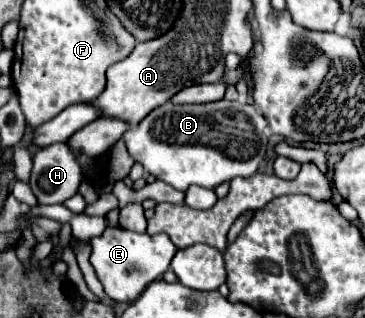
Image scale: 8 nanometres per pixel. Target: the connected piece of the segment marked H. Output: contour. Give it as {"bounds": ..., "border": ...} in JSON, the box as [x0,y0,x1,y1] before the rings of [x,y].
{"bounds":[30,143,82,205],"border":[[[68,143],[42,147],[34,155],[30,173],[30,187],[40,205],[64,203],[78,193],[82,183],[82,169]]]}

